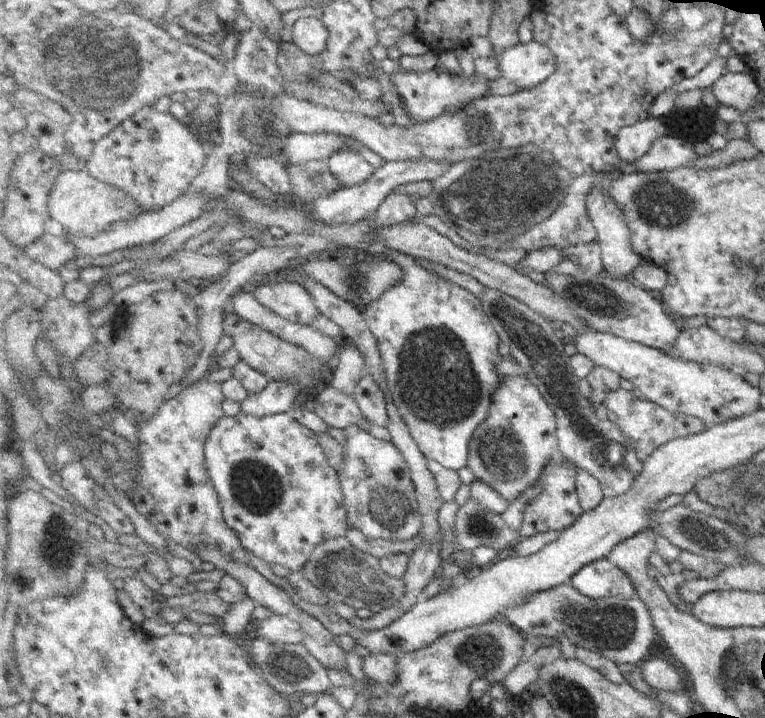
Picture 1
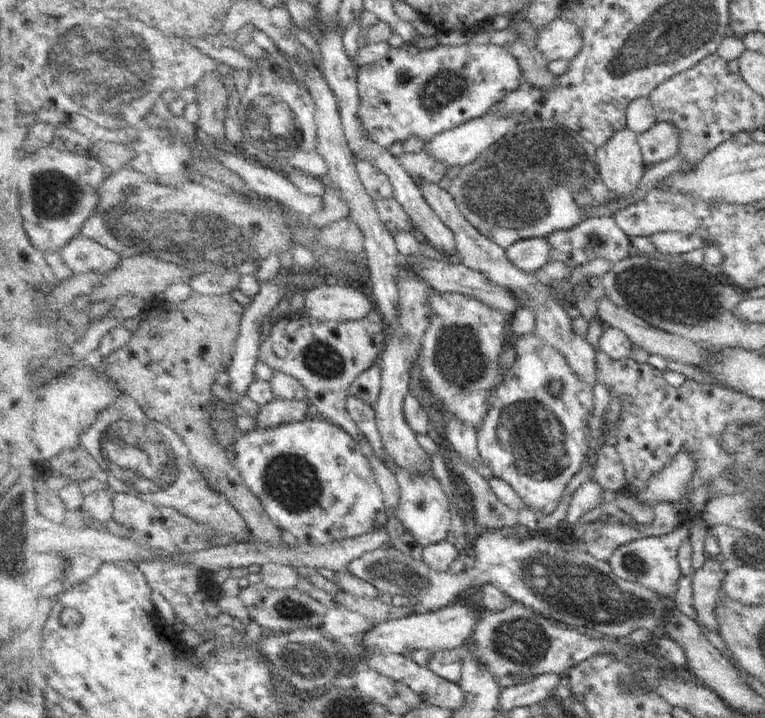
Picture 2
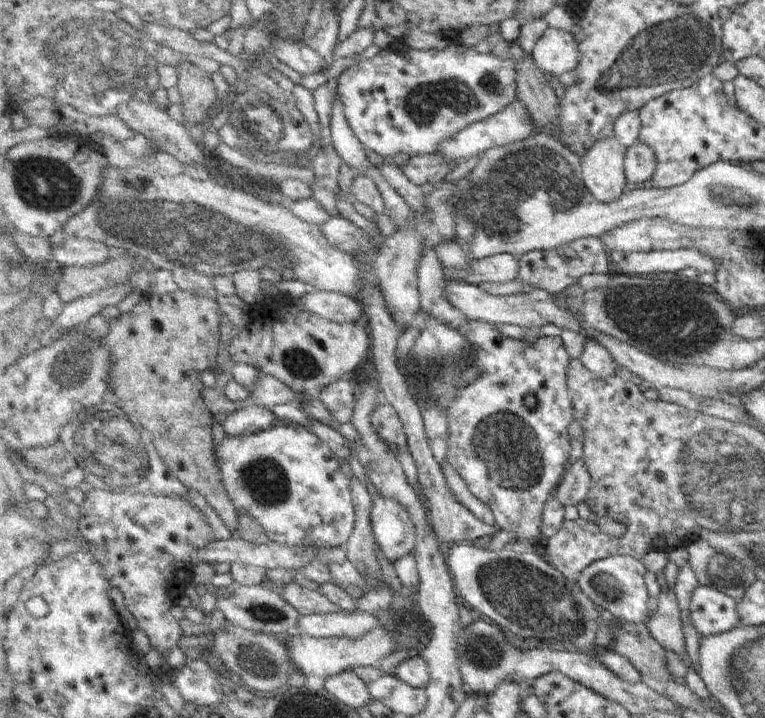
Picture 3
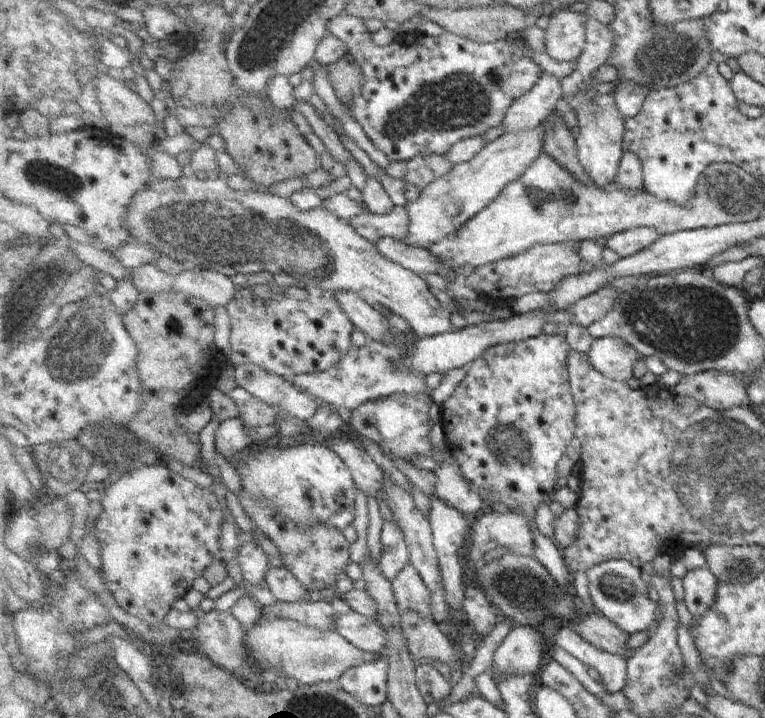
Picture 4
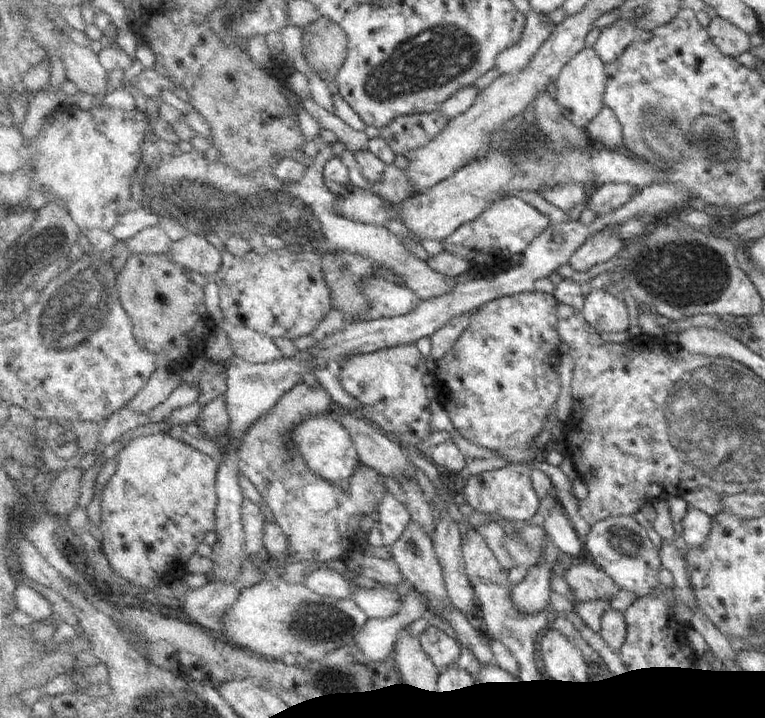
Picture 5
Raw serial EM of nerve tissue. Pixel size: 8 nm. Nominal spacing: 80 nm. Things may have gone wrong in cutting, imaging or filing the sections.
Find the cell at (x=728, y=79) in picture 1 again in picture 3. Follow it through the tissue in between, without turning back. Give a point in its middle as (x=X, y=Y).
(x=751, y=97)

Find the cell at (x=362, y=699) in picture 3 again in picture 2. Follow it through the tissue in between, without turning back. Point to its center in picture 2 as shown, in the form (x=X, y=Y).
(x=377, y=687)

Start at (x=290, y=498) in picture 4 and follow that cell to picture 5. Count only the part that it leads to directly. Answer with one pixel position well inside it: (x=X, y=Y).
(x=329, y=448)

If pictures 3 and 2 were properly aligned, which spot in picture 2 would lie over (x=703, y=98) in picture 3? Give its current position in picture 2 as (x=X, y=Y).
(x=714, y=76)

